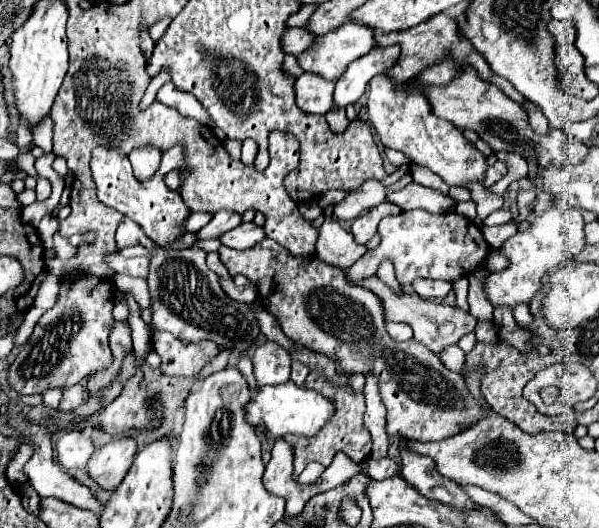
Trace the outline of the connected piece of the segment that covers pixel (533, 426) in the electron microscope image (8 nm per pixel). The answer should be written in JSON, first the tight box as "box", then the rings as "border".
{"box":[467,341,553,433],"border":[[[499,341],[495,345],[481,345],[477,343],[471,353],[467,353],[467,367],[473,365],[483,365],[487,369],[487,375],[483,377],[483,395],[487,403],[503,417],[509,421],[517,423],[523,431],[527,433],[539,433],[539,431],[551,431],[553,429],[553,417],[541,415],[533,403],[523,399],[523,387],[529,383],[539,369],[543,369],[553,364],[550,356],[540,356],[538,353],[523,355],[517,349],[509,347],[505,341]]]}

